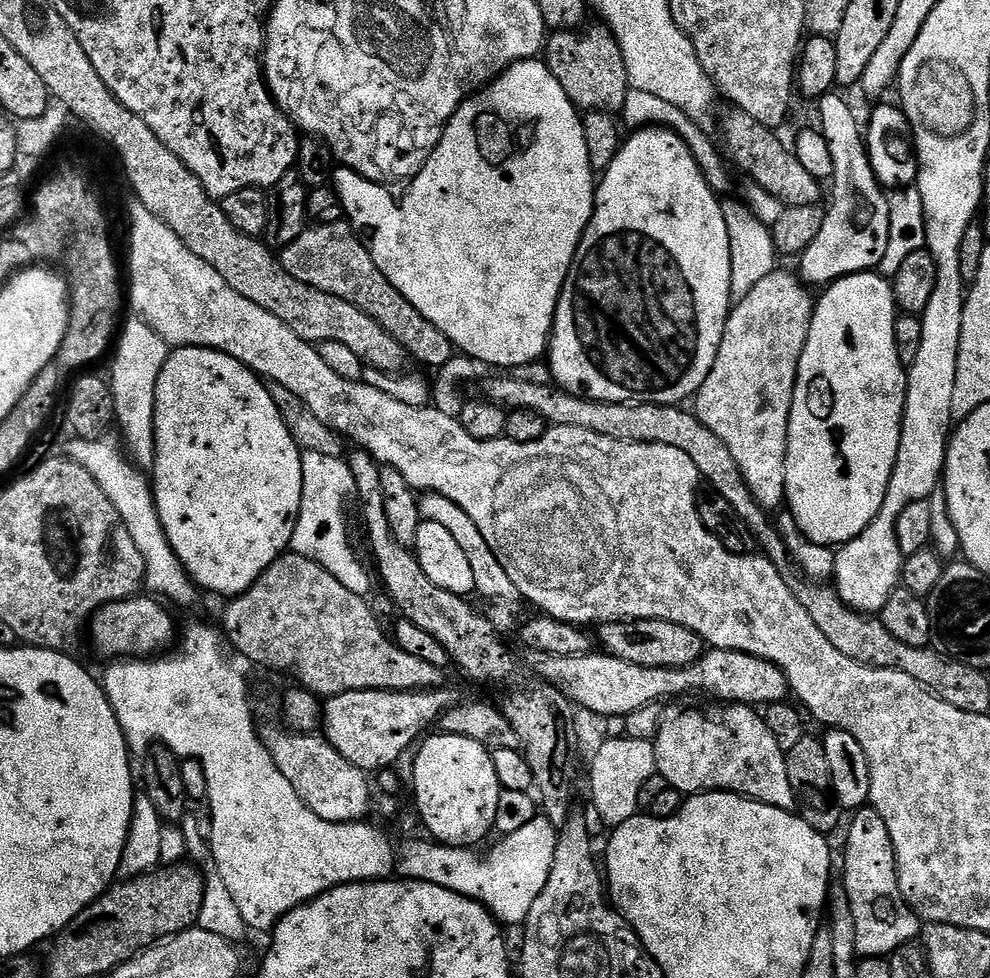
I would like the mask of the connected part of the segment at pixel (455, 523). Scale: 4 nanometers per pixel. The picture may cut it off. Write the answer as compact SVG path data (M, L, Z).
M425 493L419 499L419 512L423 521L435 522L445 527L457 539L458 546L465 551L466 558L469 559L470 570L473 571L475 593L478 596L481 595L508 612L518 609L520 604L523 605L524 599L521 592L511 582L509 574L498 562L498 558L494 557L494 552L490 550L490 546L487 545L474 520L457 503L436 493Z

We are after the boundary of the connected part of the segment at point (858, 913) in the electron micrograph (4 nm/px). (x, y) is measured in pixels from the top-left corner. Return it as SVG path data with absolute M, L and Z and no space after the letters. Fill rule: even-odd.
M870 806L855 809L851 816L852 821L848 824L848 841L844 844L844 877L842 877L842 883L850 898L850 910L854 910L856 950L861 957L882 956L887 958L903 944L911 944L919 937L922 931L922 921L900 893L894 846L890 842L890 830L886 830L886 822L882 822L882 816Z

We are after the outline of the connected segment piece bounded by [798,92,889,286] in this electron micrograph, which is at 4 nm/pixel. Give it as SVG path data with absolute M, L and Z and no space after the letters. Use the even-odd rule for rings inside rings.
M836 92L817 101L822 132L830 152L832 194L826 206L821 233L801 253L798 274L807 285L827 286L843 276L877 269L886 251L889 238L887 193L878 183L860 125L847 102Z

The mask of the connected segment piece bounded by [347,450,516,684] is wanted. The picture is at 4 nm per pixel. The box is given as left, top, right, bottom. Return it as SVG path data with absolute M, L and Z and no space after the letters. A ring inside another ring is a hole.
M356 450L353 456L347 457L348 465L352 471L352 477L356 479L355 499L360 499L360 516L364 519L364 528L368 531L368 548L372 551L372 556L376 559L375 571L378 573L378 580L384 583L384 588L388 591L393 602L400 607L399 615L405 620L414 622L426 634L434 634L442 646L446 646L449 661L453 665L457 664L470 679L476 684L496 684L499 680L504 680L512 672L516 660L512 657L512 652L496 637L496 628L480 612L475 612L468 605L469 601L458 594L450 594L450 590L442 590L442 586L434 586L430 578L426 578L426 570L418 562L415 551L412 548L402 546L392 537L390 522L386 522L386 506L382 498L382 478L380 477L381 465L370 453L363 450Z

